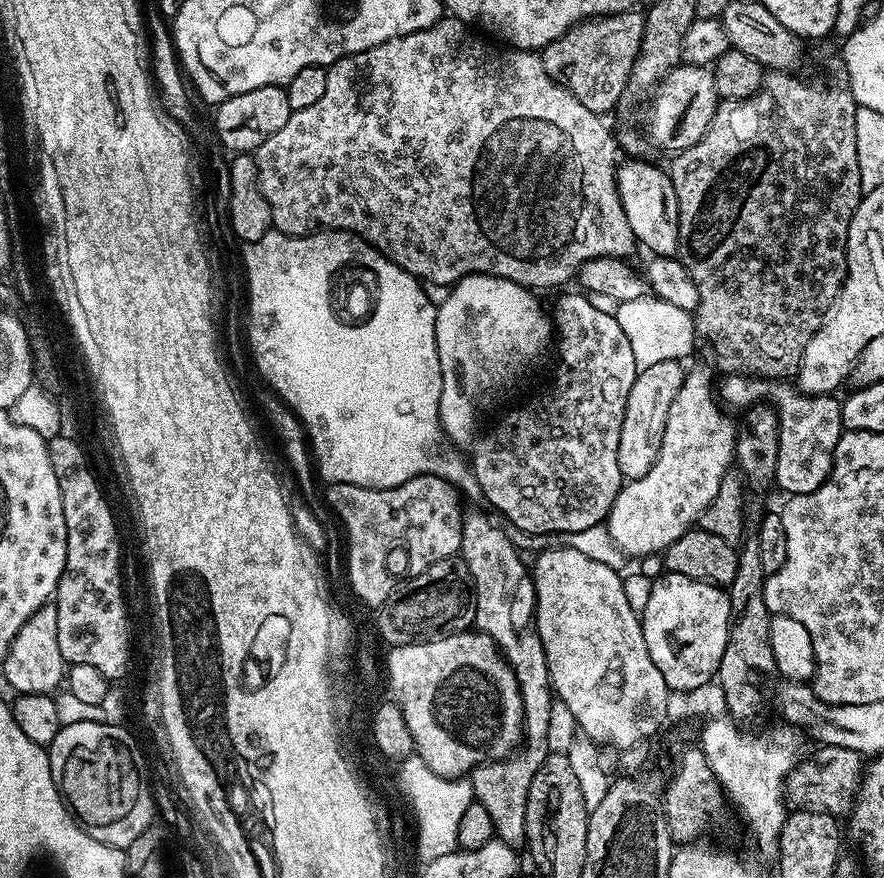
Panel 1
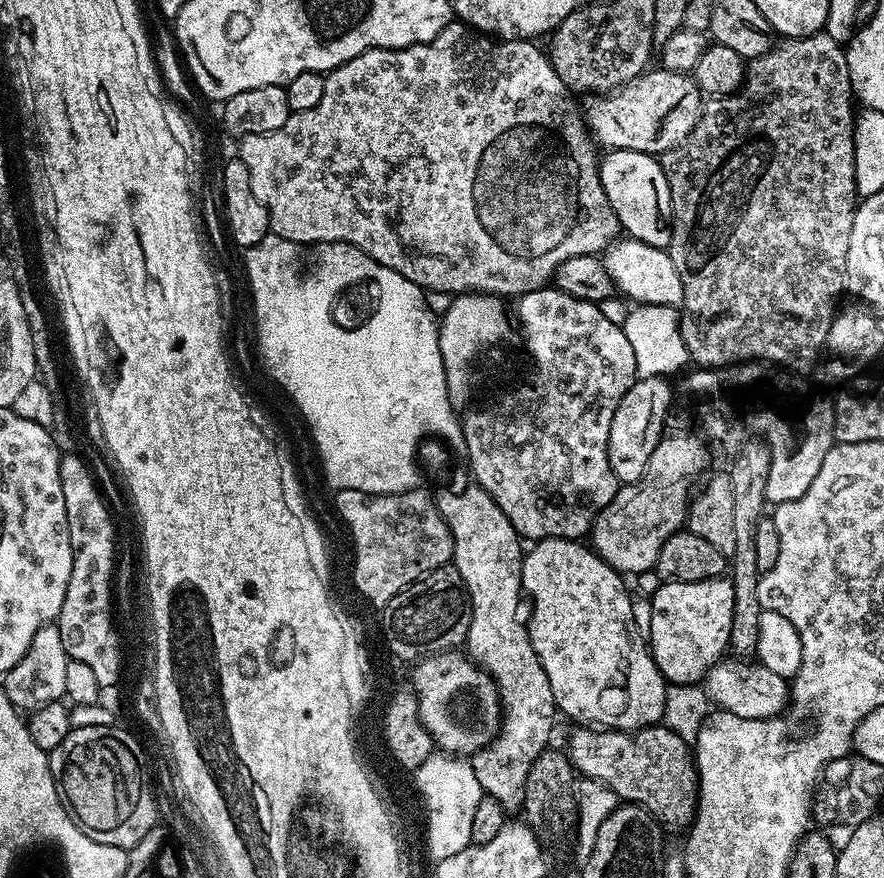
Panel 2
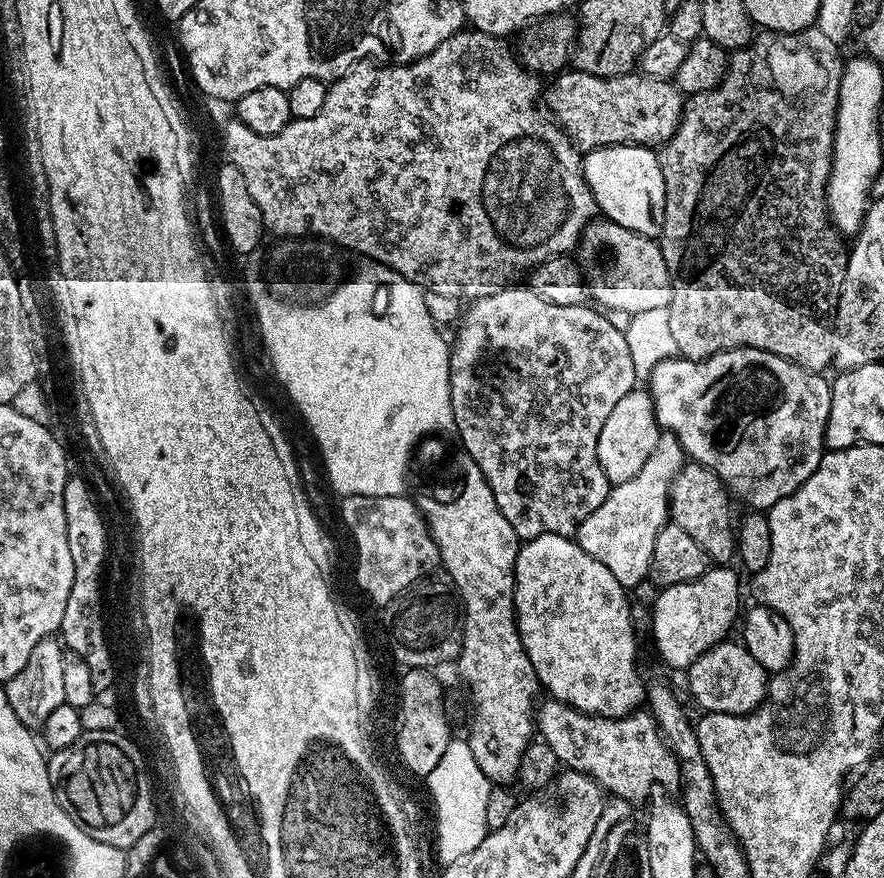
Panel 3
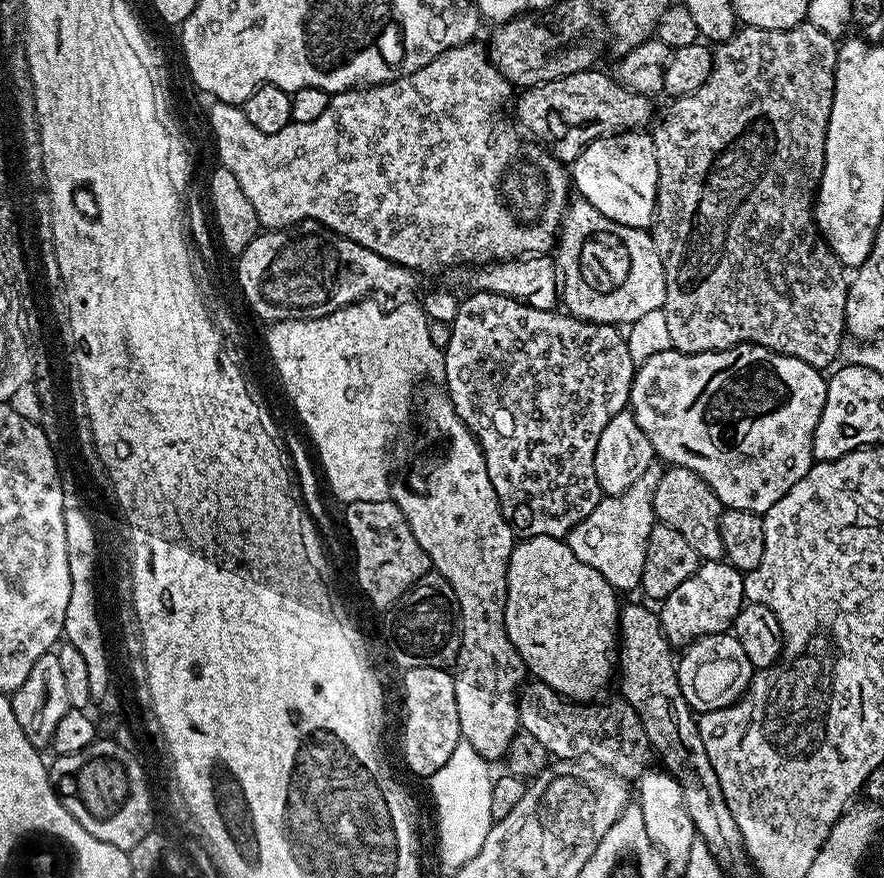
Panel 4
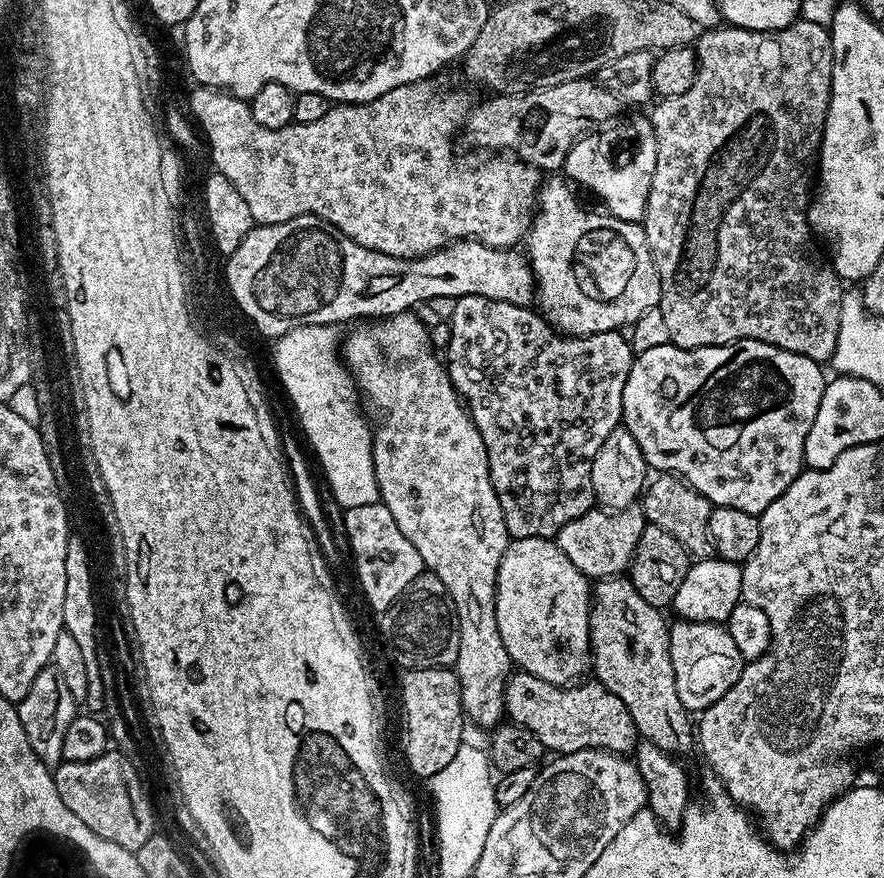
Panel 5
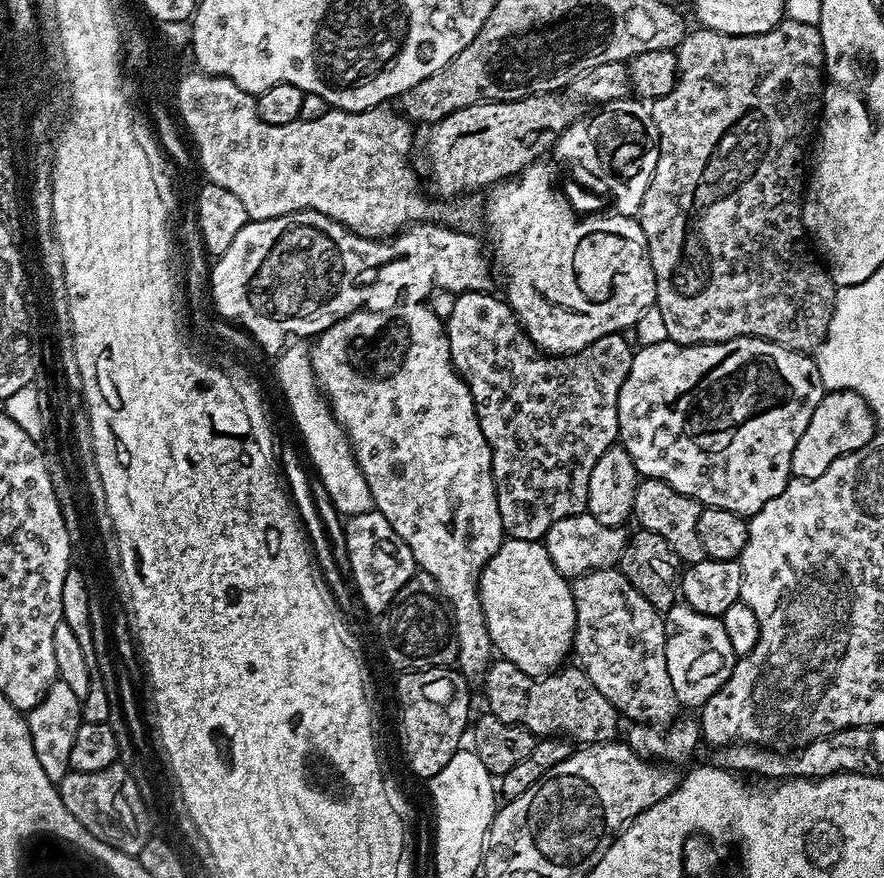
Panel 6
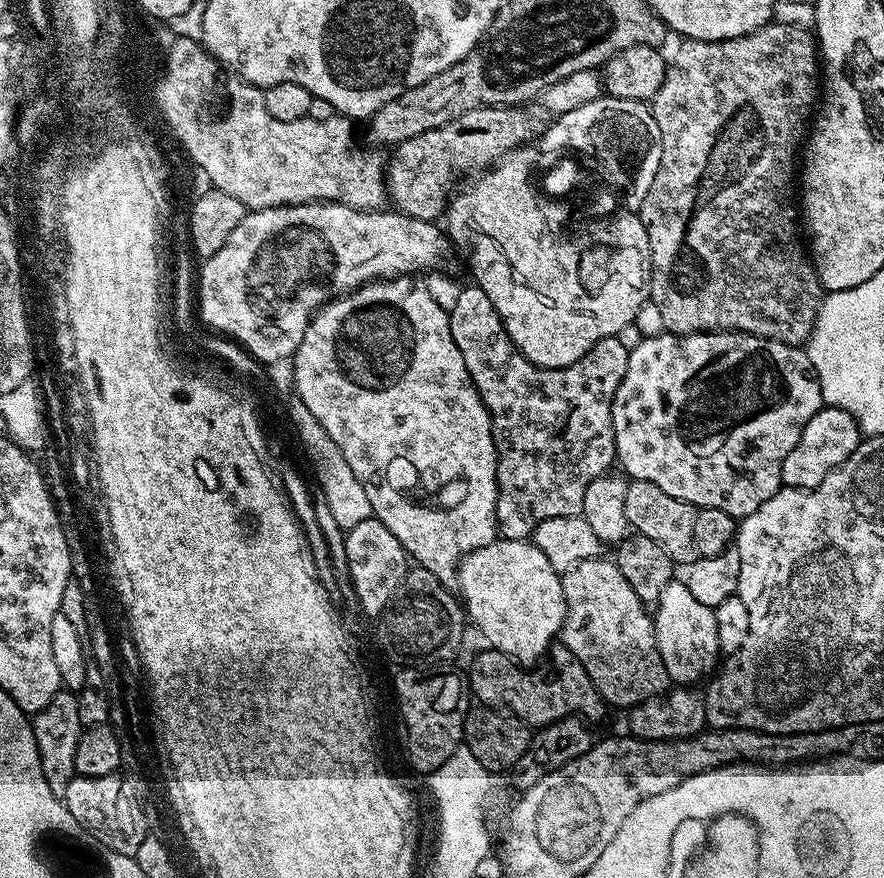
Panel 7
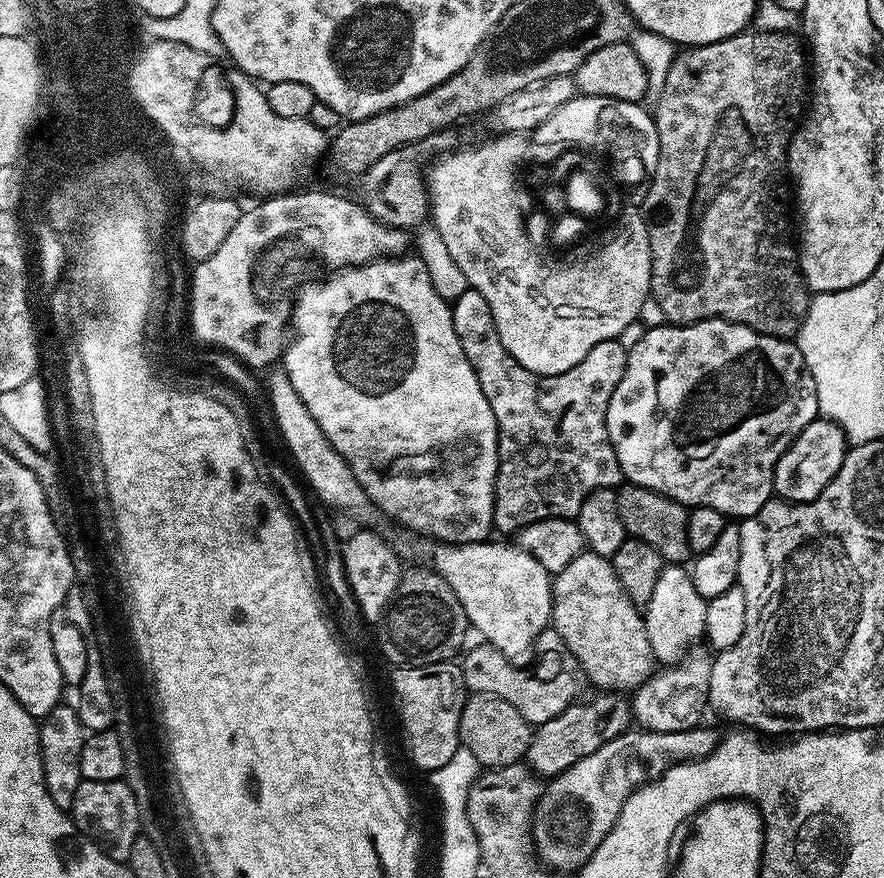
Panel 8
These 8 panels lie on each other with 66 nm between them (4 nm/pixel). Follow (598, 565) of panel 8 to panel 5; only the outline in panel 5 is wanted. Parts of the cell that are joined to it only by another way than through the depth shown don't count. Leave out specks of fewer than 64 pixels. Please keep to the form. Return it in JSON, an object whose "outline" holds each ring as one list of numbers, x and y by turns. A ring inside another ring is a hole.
{"outline":[[609,578,606,580,599,581,595,585,592,602,590,605,590,611,588,614,588,621,590,622,591,638,592,638,592,663,591,667,596,668,595,679,602,686,606,686,606,690,610,690,610,694,618,694,618,698,622,698,622,706,626,706,626,710,630,710,630,718,634,718,634,726,636,727,637,733,643,739,650,741,654,746,658,746,658,750,667,752,669,756,673,758,684,758,684,755,688,751,693,751,694,748,694,724,688,721,690,718,690,712,683,708,682,701,678,698,677,686,674,686,674,666,670,662,670,642,668,641,670,635,670,624,669,621,664,621,665,613,659,608,650,606,650,602,646,602,646,598,642,598,642,594,638,594,638,590,634,590,631,579,628,578]]}

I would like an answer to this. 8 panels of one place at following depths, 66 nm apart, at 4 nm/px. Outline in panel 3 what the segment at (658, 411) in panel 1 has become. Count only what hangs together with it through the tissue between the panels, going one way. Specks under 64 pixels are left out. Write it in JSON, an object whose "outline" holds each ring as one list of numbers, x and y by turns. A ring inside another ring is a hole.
{"outline":[[637,386,621,398,610,410,610,418,602,426,602,434,598,434,598,462,606,474,609,485,630,482,638,470,650,458,650,450,658,442,661,427,656,422,656,407,651,392]]}

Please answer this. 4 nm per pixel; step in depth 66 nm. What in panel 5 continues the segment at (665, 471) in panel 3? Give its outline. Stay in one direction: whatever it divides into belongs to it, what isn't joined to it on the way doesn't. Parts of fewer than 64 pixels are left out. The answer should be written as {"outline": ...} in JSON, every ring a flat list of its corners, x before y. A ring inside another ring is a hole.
{"outline":[[636,506,619,510,593,510,582,514,582,518,574,522,566,522,558,533,558,543,562,554,566,554,566,558,582,575,599,582,629,571,645,523,643,511]]}

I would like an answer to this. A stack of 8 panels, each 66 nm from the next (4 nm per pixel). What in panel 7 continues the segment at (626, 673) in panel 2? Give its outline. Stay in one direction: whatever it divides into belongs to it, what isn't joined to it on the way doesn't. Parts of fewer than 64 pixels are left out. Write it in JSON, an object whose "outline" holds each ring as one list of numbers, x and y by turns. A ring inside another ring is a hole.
{"outline":[[497,538,491,544,474,550,460,561,458,589,460,588,466,616,489,640,491,647,511,656,521,666,532,666,539,656,547,653,550,645,561,635,564,619,568,616,566,598,562,590,562,576,550,566,550,561,538,546,528,540]]}

